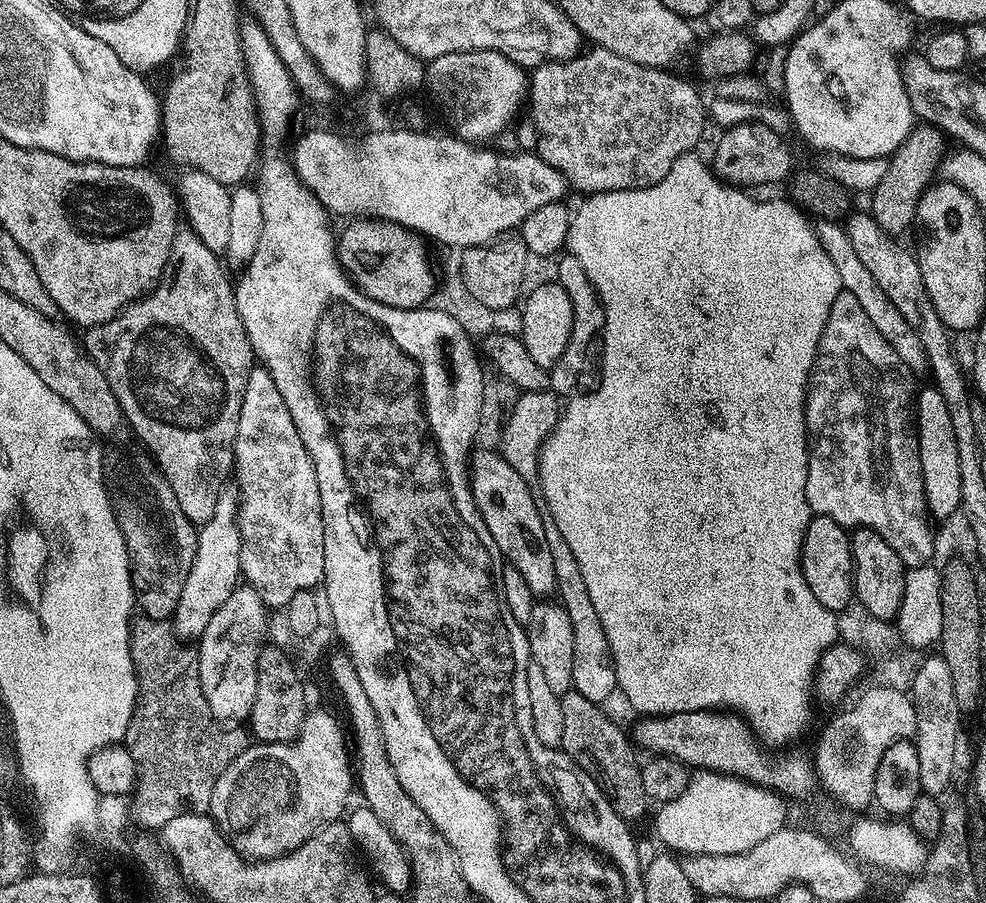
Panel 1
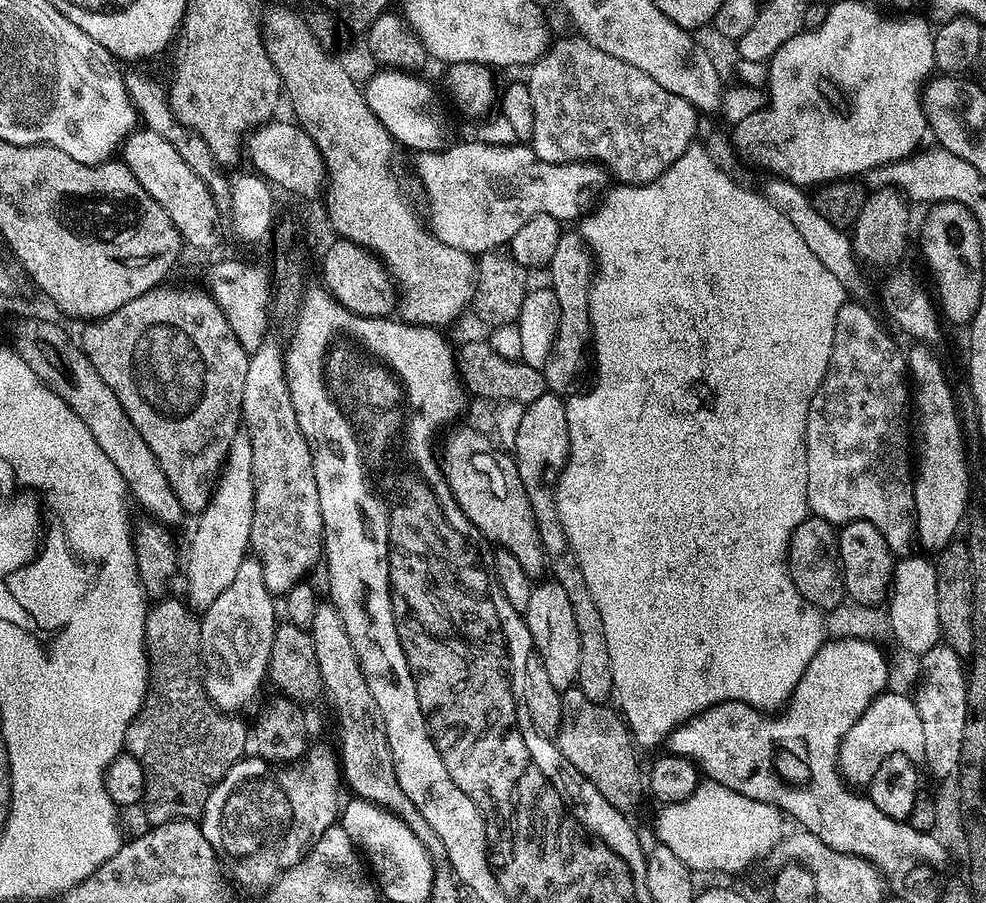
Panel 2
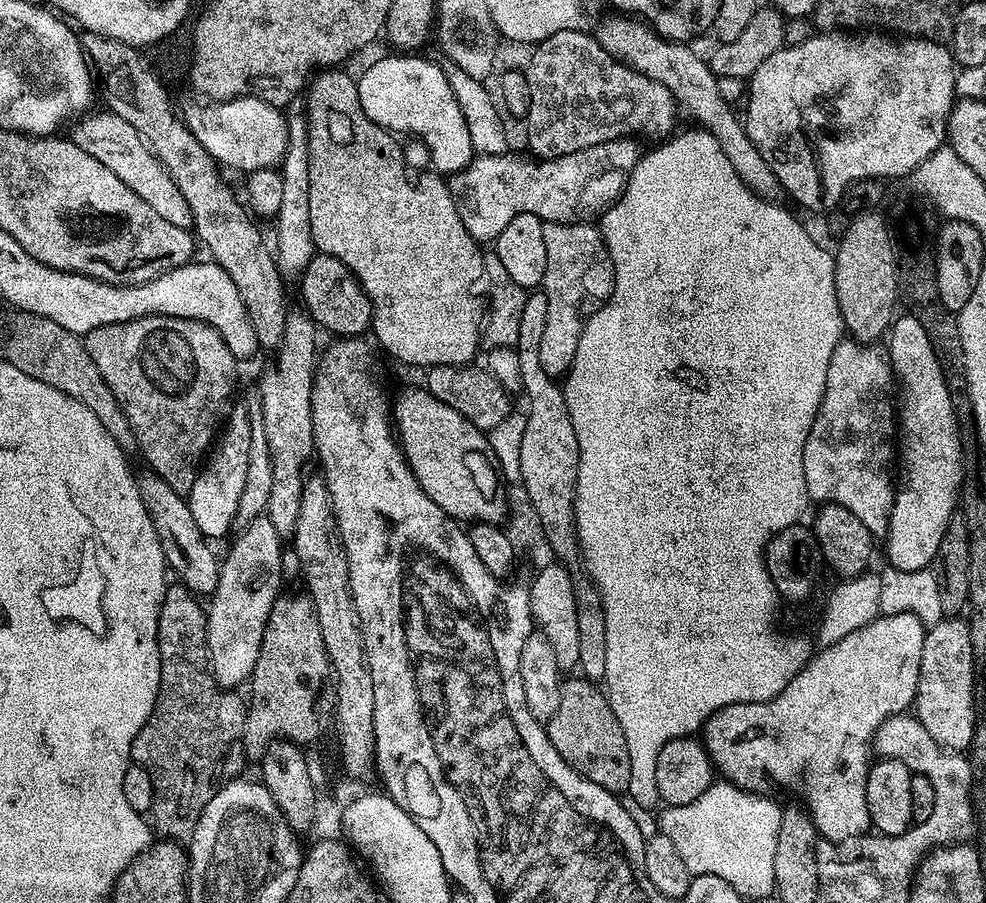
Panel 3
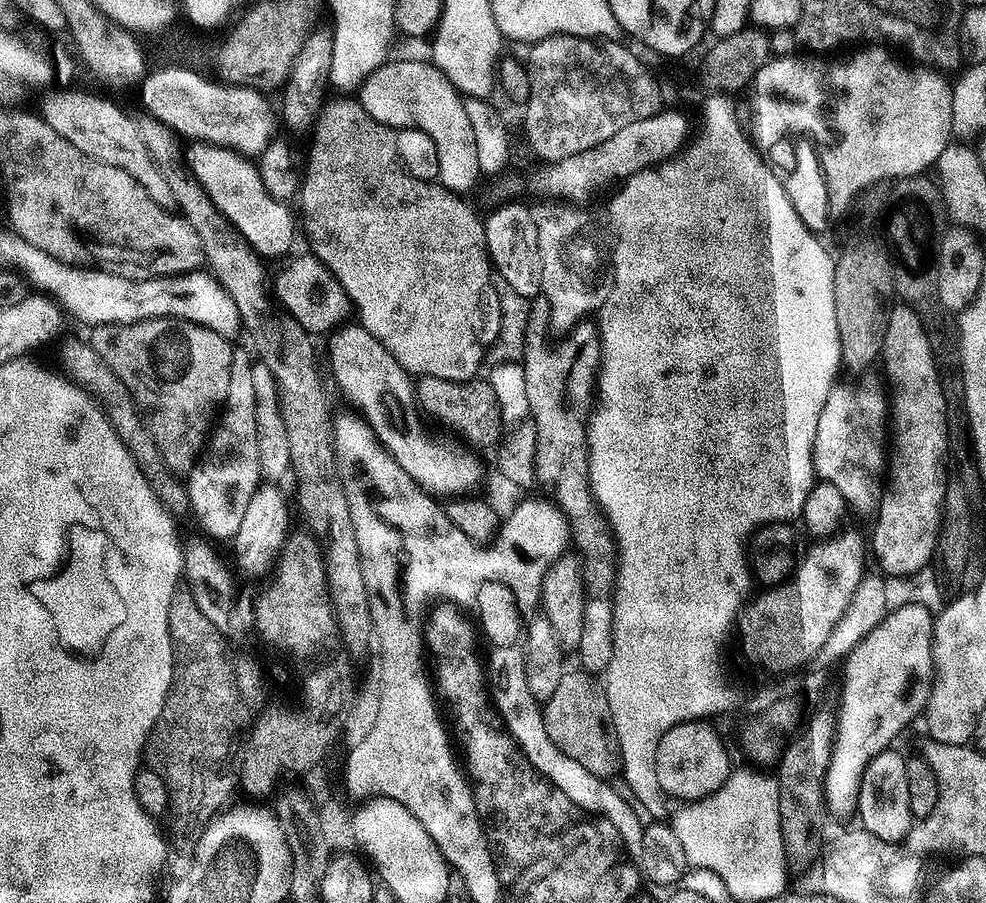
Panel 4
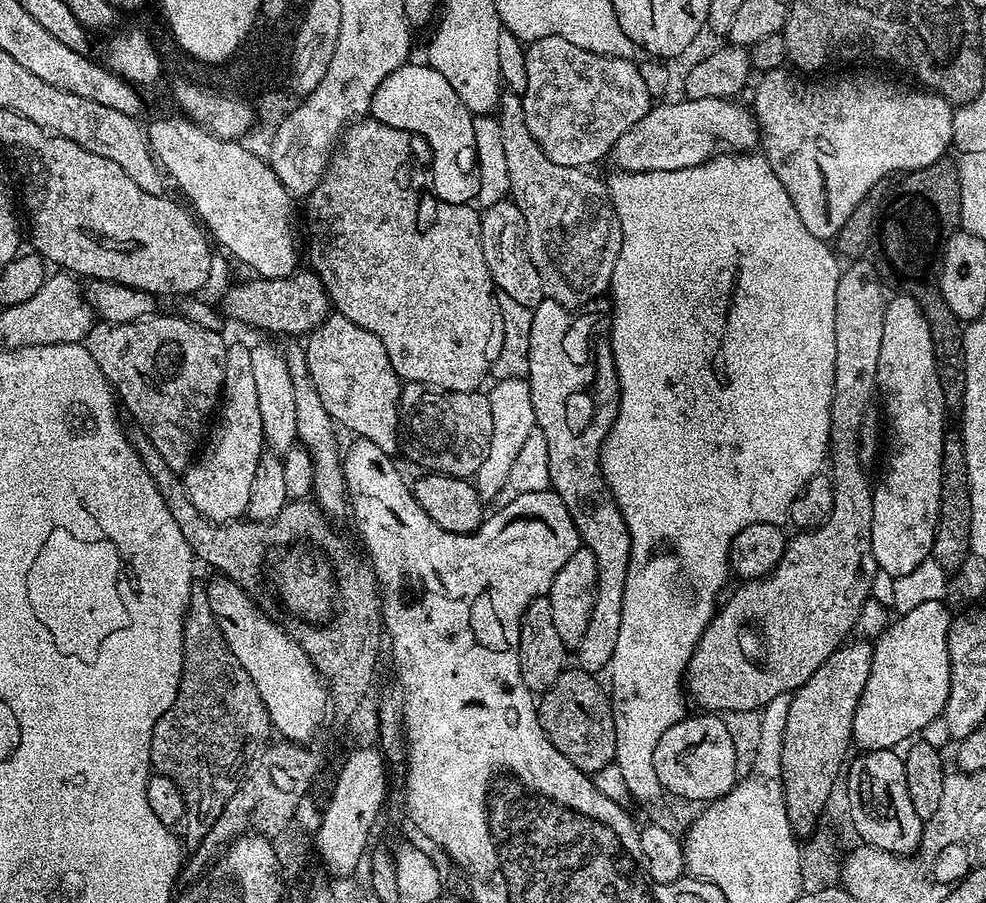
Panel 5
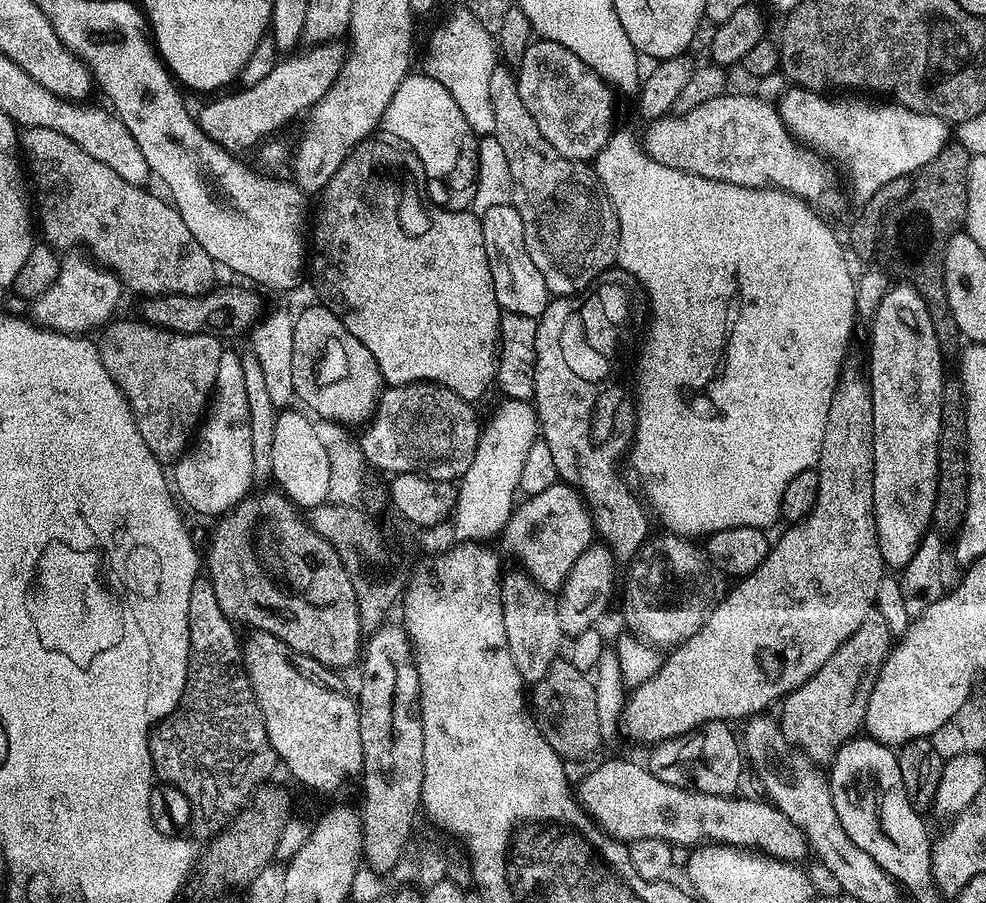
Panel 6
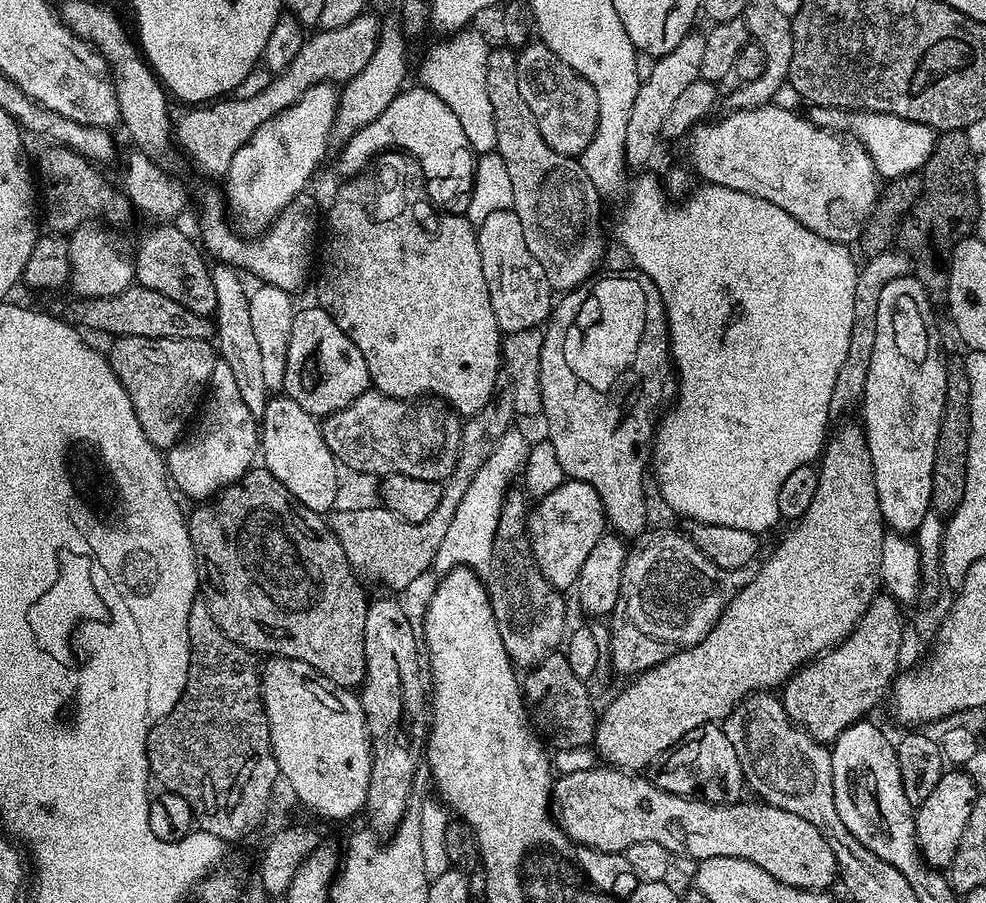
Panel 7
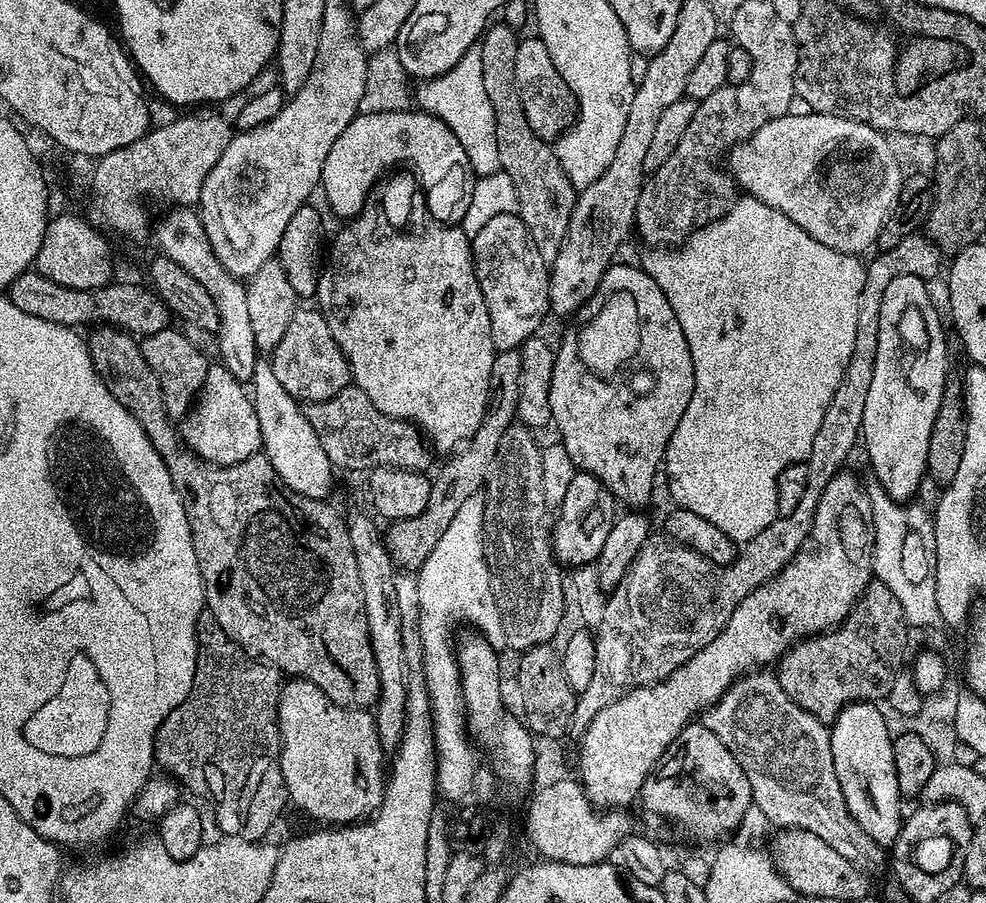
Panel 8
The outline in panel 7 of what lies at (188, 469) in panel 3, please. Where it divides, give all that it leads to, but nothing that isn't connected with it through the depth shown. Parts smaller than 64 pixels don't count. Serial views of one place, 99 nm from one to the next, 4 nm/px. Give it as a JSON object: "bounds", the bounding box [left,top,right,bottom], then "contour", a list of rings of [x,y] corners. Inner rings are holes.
{"bounds":[107,336,218,450],"contour":[[[117,336],[111,341],[112,349],[107,349],[108,365],[114,370],[118,382],[128,391],[134,414],[142,426],[142,434],[161,450],[173,448],[189,431],[202,401],[212,382],[218,352],[207,340],[190,338],[142,338],[141,336]]]}

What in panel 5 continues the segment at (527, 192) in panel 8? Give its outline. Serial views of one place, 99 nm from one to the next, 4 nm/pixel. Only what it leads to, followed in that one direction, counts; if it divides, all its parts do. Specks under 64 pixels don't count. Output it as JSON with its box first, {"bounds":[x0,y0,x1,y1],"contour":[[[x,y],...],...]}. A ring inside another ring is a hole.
{"bounds":[498,90,622,310],"contour":[[[509,90],[501,91],[498,119],[509,170],[510,199],[526,218],[524,245],[528,247],[530,258],[538,270],[538,278],[542,278],[545,297],[563,304],[569,310],[575,310],[580,300],[586,301],[588,295],[595,295],[604,287],[608,274],[614,270],[622,246],[622,226],[616,217],[612,197],[608,195],[607,183],[591,176],[591,171],[558,166],[546,158],[542,146],[534,142],[530,130],[524,125],[523,95]]]}

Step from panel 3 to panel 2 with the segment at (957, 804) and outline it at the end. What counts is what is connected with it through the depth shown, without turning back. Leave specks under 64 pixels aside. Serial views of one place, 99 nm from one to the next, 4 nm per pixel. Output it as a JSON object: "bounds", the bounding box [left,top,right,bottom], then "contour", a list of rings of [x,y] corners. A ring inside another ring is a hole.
{"bounds":[840,690,926,786],"contour":[[[885,690],[874,702],[868,704],[862,718],[858,718],[858,722],[854,722],[854,726],[850,726],[850,730],[846,732],[846,738],[840,743],[840,771],[844,779],[853,785],[867,786],[874,778],[874,770],[878,770],[881,759],[890,754],[902,754],[913,760],[916,765],[923,765],[926,758],[926,737],[922,730],[922,718],[918,718],[915,699],[908,694]]]}

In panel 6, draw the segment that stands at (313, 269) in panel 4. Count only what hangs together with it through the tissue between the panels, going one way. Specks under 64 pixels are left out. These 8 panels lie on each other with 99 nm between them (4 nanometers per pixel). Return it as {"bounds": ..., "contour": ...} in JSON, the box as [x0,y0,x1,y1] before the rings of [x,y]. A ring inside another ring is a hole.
{"bounds":[142,287,265,336],"contour":[[[217,287],[203,296],[154,296],[143,301],[142,316],[147,323],[184,334],[204,332],[208,336],[220,336],[224,332],[247,333],[261,319],[265,308],[260,301],[261,293],[255,287],[244,287],[248,288]]]}

